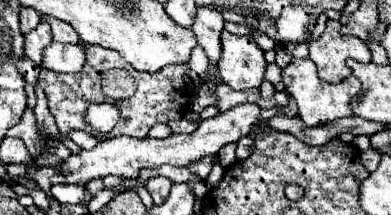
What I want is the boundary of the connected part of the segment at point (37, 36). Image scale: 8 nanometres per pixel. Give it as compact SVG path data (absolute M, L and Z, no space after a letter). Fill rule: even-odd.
M39 23L39 27L35 27L31 33L25 35L25 55L33 59L37 65L41 65L43 51L51 43L53 43L51 27L47 23Z

